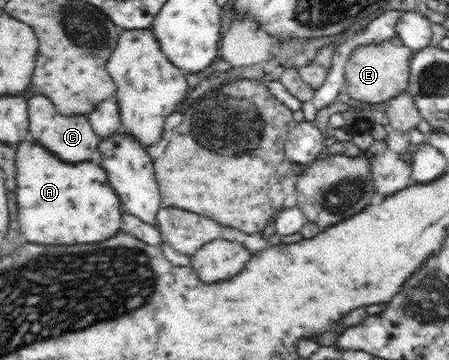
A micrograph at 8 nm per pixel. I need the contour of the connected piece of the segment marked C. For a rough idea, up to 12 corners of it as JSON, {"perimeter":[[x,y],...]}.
{"perimeter":[[49,95],[29,98],[30,133],[65,162],[89,161],[100,144],[85,113]]}

